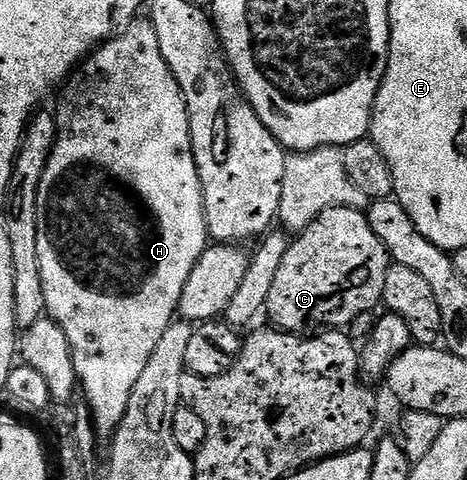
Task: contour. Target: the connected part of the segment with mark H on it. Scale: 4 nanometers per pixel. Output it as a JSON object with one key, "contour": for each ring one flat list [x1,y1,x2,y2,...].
{"contour":[[133,20,107,42,100,43,63,83,59,91,60,103,54,106,60,135,56,138,54,152,50,154,38,190,38,256,42,272,42,292,46,292,46,314,59,324,62,332,66,332,79,389,92,408,90,416,96,427,96,437,104,444,111,443,117,428,122,424,122,416,126,416,134,384,138,384,142,372,146,372,146,364,150,364,150,356,154,356,154,348,158,348,162,332,166,332,166,328,177,317,186,280,190,280,194,264,198,264,198,260,210,245,208,221,204,215,204,192,198,176,196,157,192,155,190,120,184,103,184,93,180,91,174,72,170,72,162,56,158,32,152,27,151,21,140,21]]}

